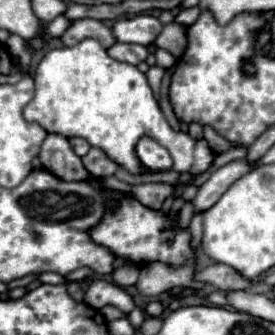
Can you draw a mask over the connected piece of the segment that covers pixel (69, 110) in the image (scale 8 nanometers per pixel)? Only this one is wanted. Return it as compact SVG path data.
M81 40L71 48L57 48L43 56L35 72L35 96L25 106L25 120L41 124L51 134L83 138L103 150L109 160L131 174L149 172L137 158L135 146L143 136L157 140L173 158L171 170L183 174L203 174L211 168L215 152L205 138L197 140L187 132L173 130L161 112L147 76L133 64L113 60L97 40Z

